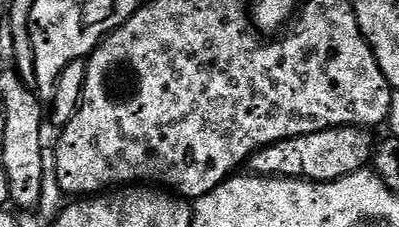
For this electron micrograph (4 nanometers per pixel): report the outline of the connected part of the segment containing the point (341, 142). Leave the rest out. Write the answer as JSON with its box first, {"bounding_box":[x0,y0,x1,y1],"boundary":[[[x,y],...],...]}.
{"bounding_box":[247,125,375,184],"boundary":[[[356,125],[327,128],[314,134],[302,134],[274,142],[259,148],[248,159],[247,171],[253,176],[281,176],[287,180],[313,180],[315,184],[334,182],[338,178],[363,171],[370,163],[375,151],[373,136]]]}

